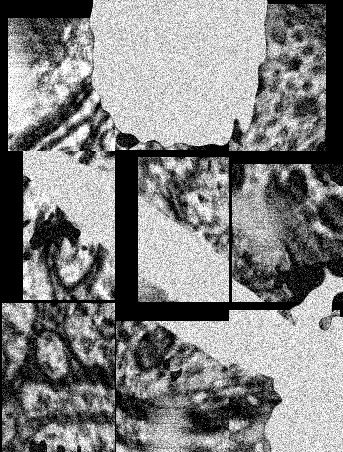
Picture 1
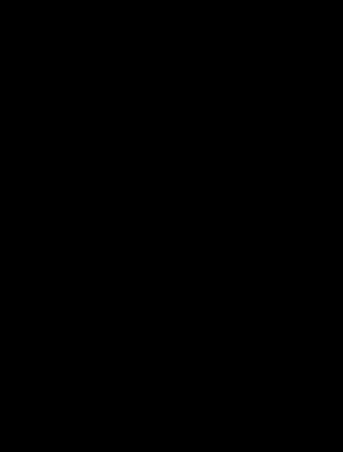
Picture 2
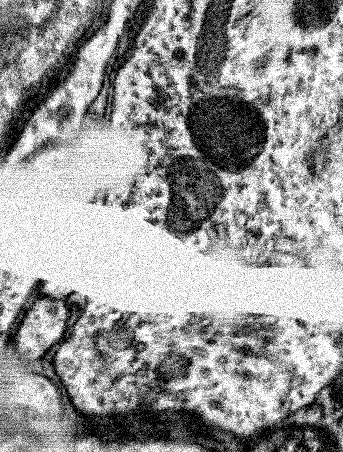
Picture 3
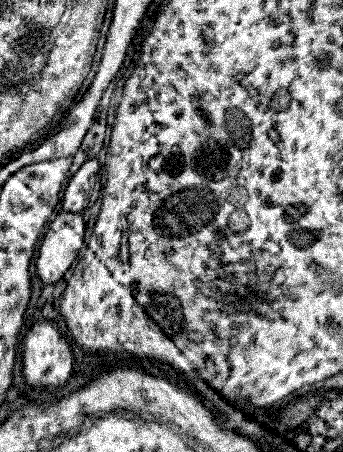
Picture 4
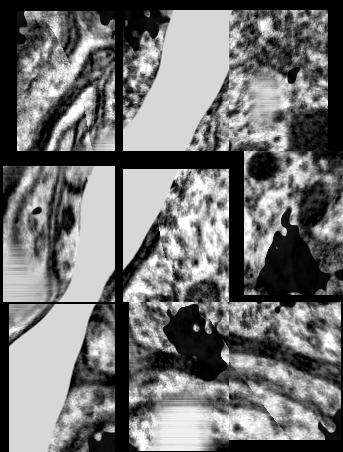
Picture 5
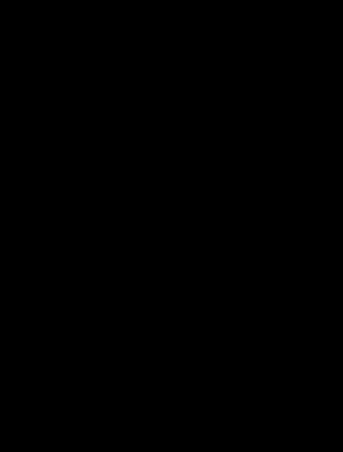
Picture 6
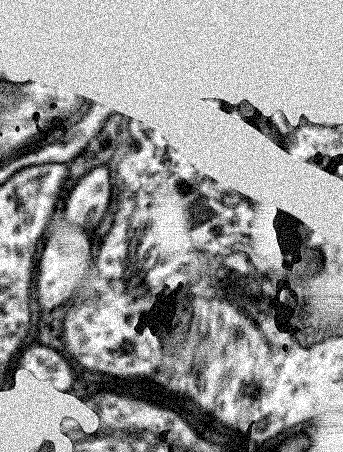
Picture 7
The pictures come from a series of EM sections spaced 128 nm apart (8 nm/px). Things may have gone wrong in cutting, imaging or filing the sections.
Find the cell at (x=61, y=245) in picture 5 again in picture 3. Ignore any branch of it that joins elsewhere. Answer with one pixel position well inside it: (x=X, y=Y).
(x=43, y=328)

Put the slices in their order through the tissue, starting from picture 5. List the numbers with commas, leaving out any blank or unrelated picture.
5, 1, 7, 4, 3

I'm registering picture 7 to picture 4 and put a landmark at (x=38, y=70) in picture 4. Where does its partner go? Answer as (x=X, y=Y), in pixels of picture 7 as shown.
(x=25, y=90)

